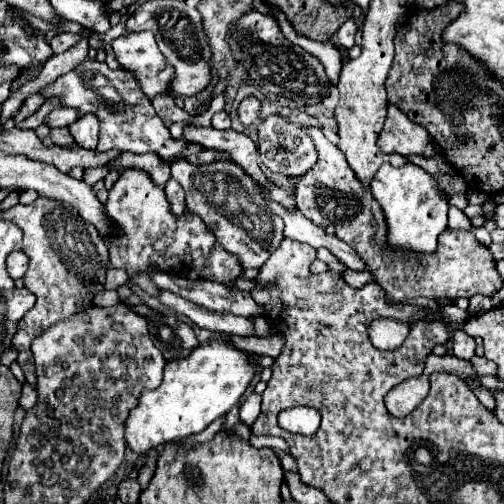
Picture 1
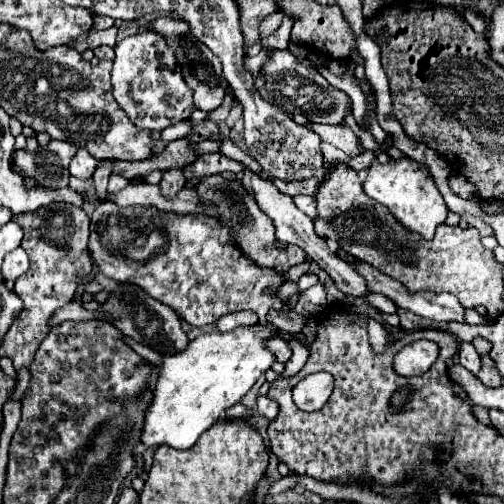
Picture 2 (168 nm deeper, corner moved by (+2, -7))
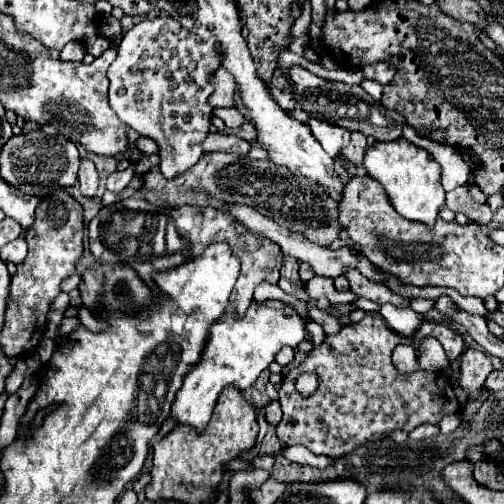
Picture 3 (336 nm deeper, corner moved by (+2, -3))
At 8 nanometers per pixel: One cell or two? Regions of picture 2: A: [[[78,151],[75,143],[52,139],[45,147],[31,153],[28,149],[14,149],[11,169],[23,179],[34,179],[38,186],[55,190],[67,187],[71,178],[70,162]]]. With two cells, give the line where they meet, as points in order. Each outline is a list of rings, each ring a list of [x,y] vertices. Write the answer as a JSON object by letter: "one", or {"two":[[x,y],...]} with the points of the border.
{"A":"one"}

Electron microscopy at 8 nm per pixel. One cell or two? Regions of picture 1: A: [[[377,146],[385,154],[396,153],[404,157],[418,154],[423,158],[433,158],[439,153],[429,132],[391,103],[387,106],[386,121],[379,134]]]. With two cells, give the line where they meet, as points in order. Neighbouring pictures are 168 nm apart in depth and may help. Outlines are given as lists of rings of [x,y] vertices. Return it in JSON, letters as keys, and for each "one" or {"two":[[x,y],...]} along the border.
{"A":"one"}

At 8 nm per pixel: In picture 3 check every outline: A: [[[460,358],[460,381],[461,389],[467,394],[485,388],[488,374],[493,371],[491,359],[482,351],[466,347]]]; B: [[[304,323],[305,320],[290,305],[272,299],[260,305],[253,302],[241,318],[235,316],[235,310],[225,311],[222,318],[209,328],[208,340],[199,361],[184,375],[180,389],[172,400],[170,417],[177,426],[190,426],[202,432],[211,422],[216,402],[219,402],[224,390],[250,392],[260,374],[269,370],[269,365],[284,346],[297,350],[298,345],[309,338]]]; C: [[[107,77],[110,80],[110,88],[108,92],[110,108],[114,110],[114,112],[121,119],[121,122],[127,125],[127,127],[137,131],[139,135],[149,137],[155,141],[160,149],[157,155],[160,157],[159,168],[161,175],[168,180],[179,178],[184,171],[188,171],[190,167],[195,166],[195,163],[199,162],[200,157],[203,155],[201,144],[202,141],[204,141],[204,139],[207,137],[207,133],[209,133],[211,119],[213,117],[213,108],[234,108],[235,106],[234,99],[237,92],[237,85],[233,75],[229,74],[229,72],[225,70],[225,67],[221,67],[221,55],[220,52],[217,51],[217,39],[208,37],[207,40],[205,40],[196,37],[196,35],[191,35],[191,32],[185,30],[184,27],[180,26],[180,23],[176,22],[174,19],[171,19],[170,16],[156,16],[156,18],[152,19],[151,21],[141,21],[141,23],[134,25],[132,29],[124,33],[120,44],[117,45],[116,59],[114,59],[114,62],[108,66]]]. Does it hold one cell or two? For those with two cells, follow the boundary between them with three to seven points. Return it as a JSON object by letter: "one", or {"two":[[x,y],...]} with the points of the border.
{"A":"one","B":"one","C":{"two":[[220,67],[208,76],[212,92],[207,101],[213,107]]}}

